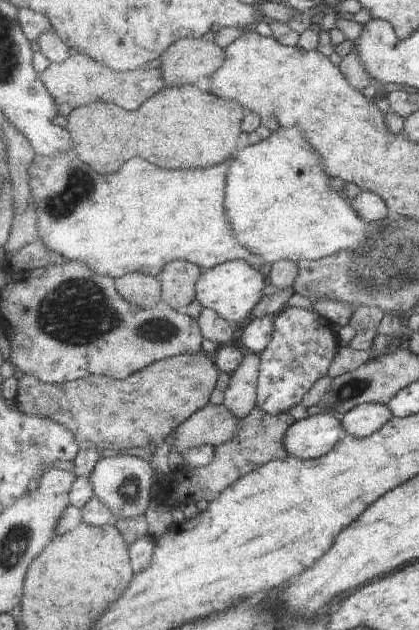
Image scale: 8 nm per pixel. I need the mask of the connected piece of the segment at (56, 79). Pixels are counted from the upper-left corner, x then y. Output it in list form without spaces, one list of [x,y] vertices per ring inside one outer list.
[[[80,53],[70,56],[63,62],[50,63],[43,72],[39,73],[39,77],[43,80],[44,85],[48,87],[48,91],[51,91],[57,105],[66,103],[72,110],[80,107],[80,105],[90,105],[90,103],[102,101],[102,103],[115,103],[120,107],[124,107],[124,109],[134,109],[136,111],[154,93],[158,93],[160,89],[166,87],[159,67],[150,71],[140,69],[140,71],[119,72],[94,61],[88,55]]]

